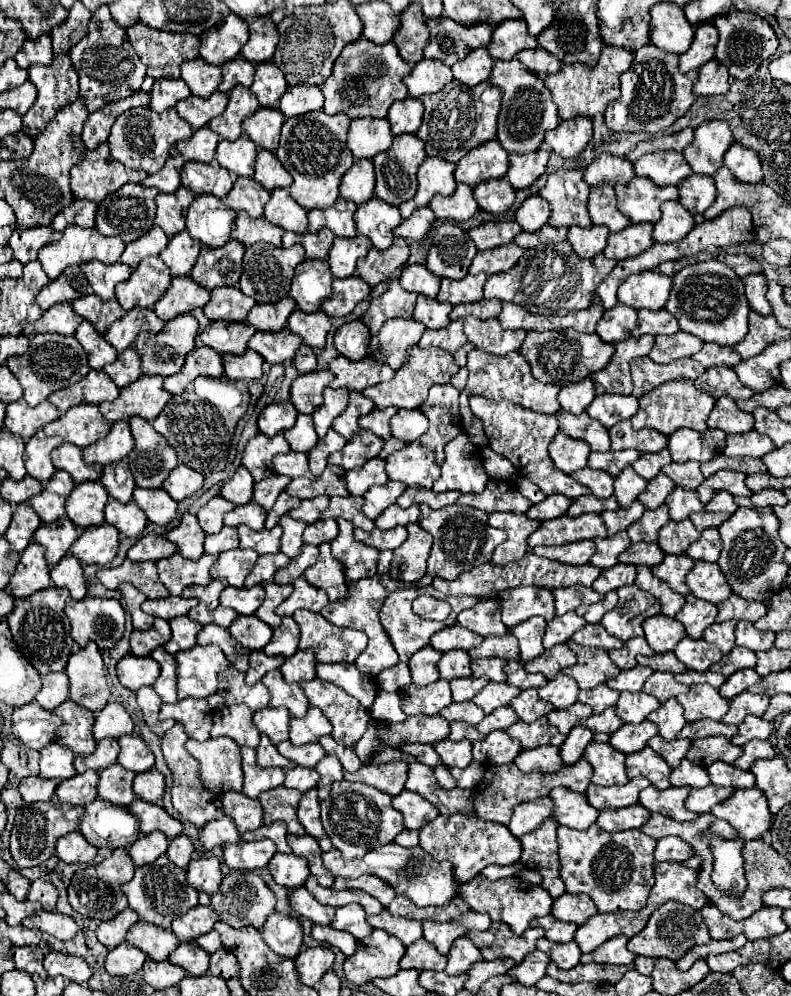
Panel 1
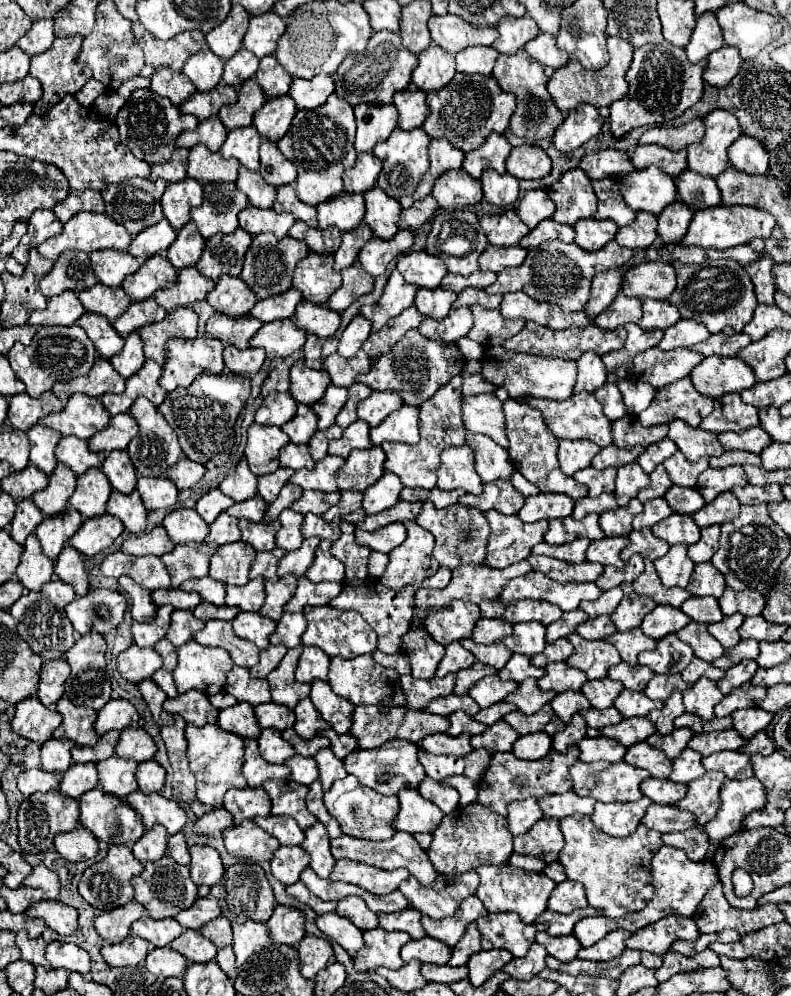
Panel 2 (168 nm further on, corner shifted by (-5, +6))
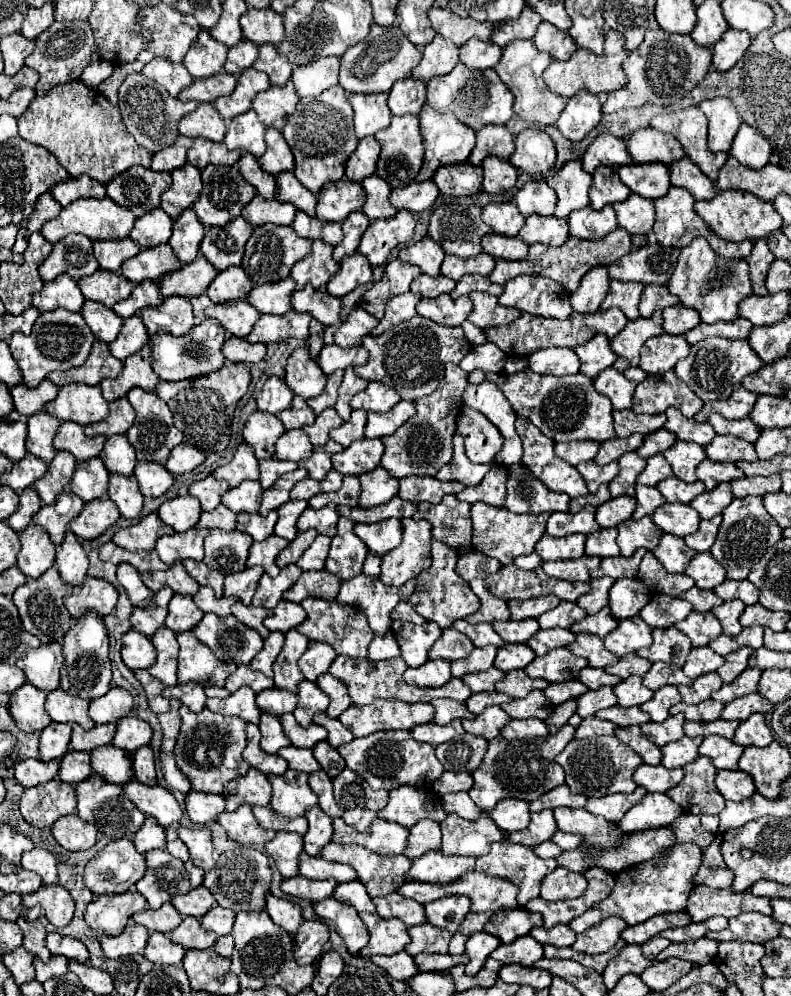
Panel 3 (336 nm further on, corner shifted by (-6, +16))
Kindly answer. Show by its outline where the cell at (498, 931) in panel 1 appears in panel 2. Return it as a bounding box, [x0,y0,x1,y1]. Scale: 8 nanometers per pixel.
[476,914,540,956]

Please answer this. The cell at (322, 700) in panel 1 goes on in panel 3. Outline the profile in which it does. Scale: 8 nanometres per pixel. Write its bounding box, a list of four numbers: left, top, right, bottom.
[317,674,351,718]

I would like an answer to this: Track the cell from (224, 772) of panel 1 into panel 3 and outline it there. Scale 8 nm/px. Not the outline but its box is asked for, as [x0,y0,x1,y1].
[173,706,249,794]

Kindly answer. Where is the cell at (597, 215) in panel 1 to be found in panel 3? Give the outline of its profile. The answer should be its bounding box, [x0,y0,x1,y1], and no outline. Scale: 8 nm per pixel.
[589,166,631,210]

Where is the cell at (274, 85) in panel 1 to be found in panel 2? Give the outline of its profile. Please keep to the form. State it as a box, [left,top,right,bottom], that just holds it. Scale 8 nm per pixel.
[256,56,292,98]

